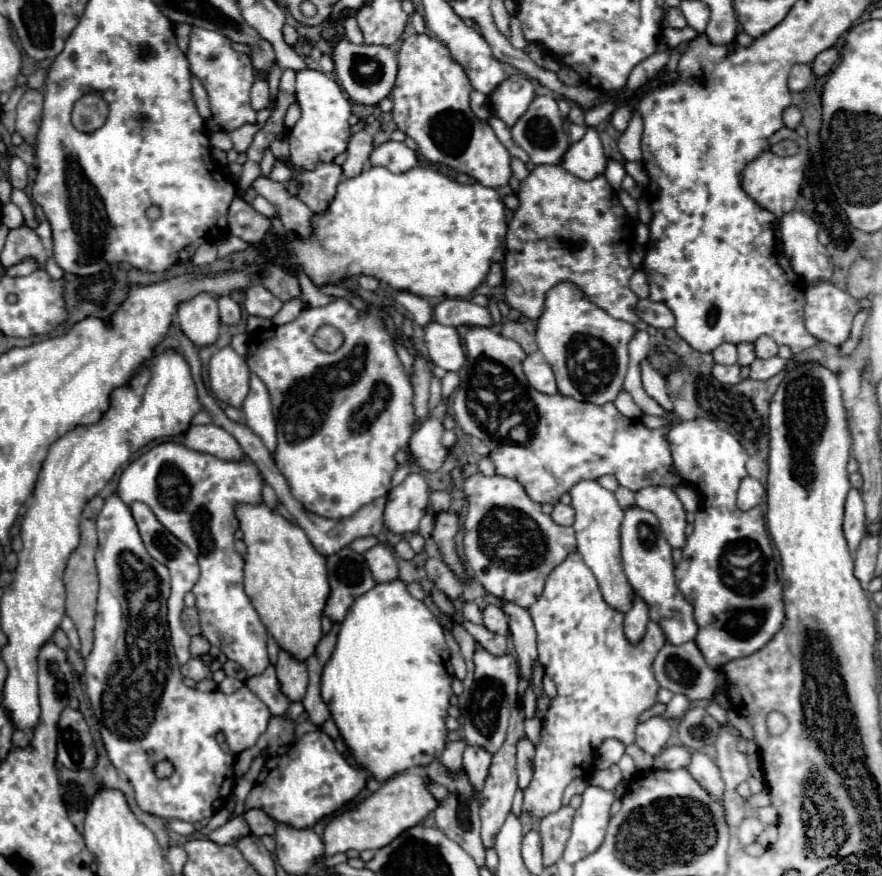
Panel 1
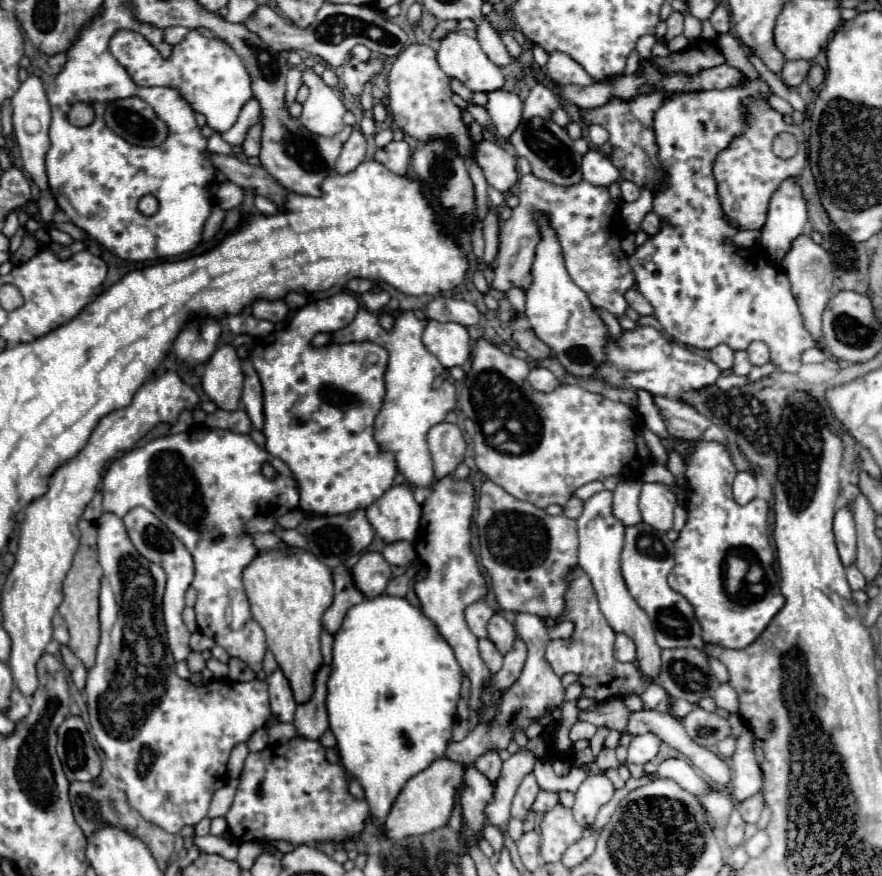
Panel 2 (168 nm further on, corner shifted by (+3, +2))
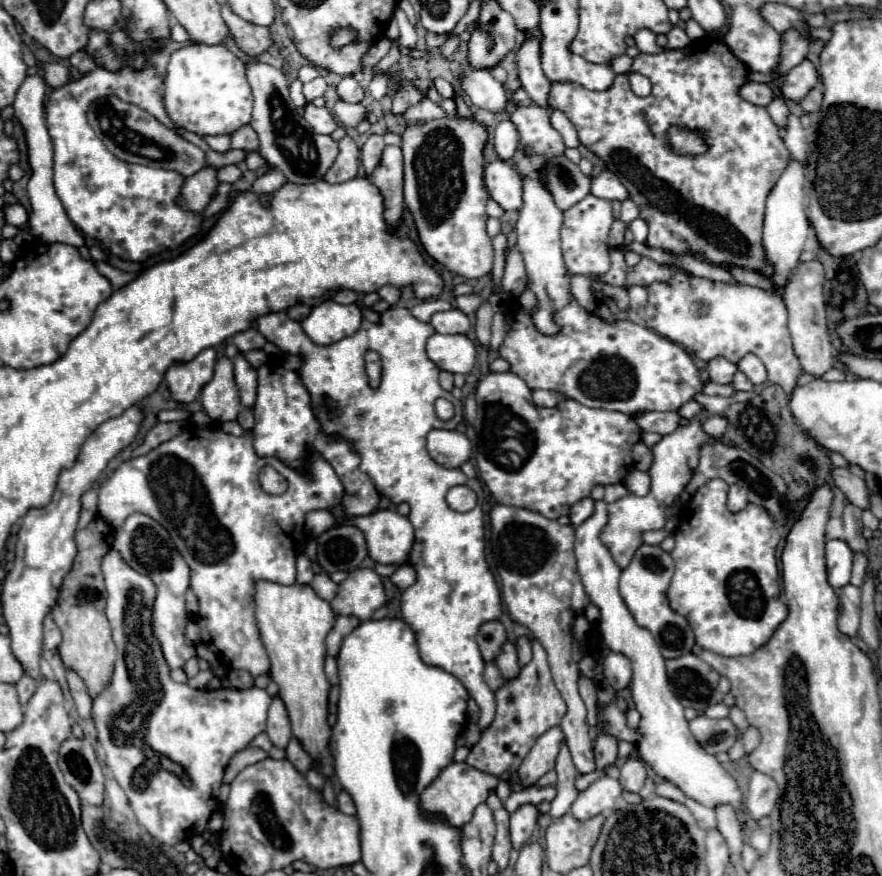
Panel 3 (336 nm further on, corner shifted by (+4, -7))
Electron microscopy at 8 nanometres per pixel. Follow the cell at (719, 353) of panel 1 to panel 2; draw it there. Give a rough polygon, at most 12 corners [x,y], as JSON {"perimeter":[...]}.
{"perimeter":[[726,344],[710,350],[710,360],[720,370],[730,370],[734,350]]}

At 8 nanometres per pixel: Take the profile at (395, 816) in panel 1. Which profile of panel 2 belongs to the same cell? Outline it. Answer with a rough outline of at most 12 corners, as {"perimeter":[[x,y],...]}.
{"perimeter":[[438,758],[410,778],[386,818],[386,838],[446,826],[464,764]]}

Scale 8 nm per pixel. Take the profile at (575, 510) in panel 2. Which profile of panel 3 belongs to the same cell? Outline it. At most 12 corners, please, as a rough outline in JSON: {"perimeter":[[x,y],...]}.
{"perimeter":[[581,499],[569,511],[573,527],[579,527],[593,511],[593,499]]}

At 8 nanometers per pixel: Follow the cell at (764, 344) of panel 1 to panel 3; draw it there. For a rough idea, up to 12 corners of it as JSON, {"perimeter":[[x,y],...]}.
{"perimeter":[[745,355],[737,367],[755,383],[767,379],[763,361]]}

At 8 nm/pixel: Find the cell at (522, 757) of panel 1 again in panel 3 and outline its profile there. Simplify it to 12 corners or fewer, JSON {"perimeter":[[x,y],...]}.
{"perimeter":[[525,803],[511,813],[511,841],[521,847],[535,831],[539,811]]}

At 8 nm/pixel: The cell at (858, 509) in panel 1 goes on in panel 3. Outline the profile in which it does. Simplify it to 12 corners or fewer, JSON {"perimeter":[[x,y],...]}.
{"perimeter":[[827,541],[827,575],[835,589],[849,583],[853,551]]}

